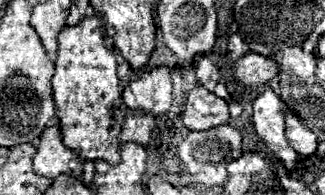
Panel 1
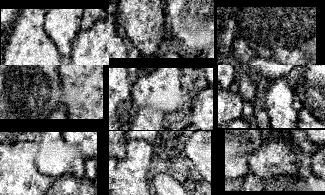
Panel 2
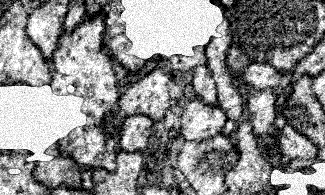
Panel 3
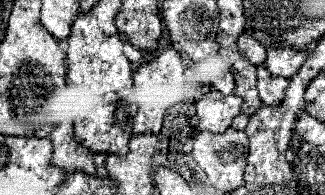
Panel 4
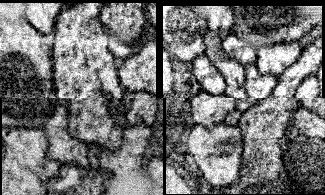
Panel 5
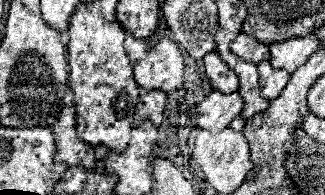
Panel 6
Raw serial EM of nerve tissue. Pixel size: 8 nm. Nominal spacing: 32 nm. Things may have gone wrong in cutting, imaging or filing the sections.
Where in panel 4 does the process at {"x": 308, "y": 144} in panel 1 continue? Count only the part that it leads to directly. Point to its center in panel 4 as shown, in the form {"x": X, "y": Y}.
{"x": 308, "y": 131}

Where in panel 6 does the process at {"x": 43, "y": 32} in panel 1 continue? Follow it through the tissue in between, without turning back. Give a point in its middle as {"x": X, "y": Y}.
{"x": 59, "y": 0}

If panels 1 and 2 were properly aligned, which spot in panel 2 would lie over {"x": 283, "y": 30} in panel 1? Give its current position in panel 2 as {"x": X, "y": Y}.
{"x": 286, "y": 35}

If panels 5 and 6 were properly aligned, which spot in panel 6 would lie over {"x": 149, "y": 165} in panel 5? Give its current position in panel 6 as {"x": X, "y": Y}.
{"x": 156, "y": 170}

